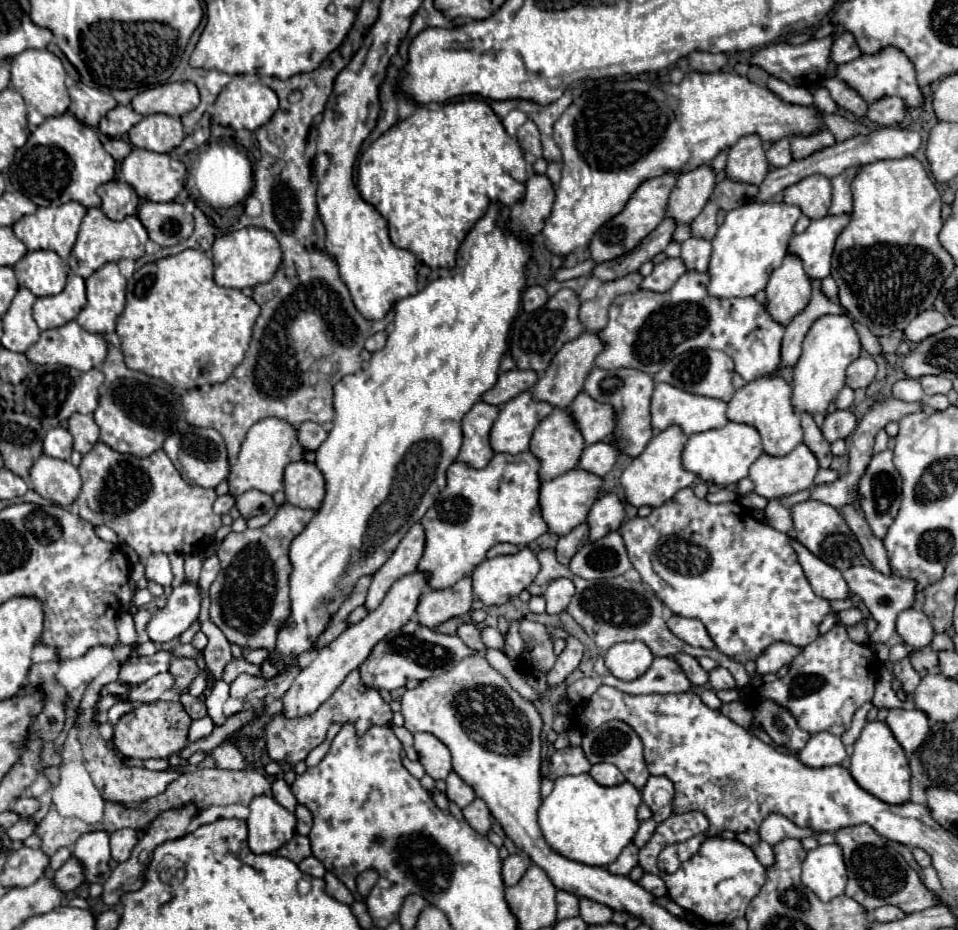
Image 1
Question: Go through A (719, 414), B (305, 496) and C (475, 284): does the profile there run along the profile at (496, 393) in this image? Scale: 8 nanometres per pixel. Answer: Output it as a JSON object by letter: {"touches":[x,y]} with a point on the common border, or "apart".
{"A":"apart","B":"apart","C":{"touches":[491,387]}}

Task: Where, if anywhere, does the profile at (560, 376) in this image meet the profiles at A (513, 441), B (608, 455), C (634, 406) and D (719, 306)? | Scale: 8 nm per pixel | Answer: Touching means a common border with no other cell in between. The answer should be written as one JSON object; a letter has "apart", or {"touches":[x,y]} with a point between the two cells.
{"A":{"touches":[540,400]},"B":"apart","C":{"touches":[585,377]},"D":{"touches":[602,350]}}

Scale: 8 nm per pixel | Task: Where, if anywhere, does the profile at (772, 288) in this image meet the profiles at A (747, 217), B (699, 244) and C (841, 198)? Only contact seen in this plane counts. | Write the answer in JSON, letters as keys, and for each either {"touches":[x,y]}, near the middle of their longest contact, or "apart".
{"A":{"touches":[774,270]},"B":"apart","C":"apart"}

